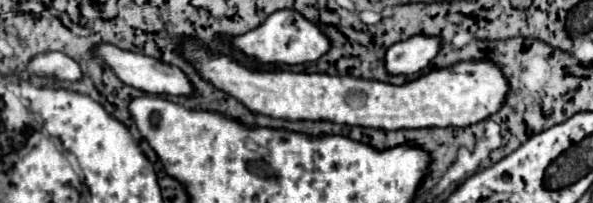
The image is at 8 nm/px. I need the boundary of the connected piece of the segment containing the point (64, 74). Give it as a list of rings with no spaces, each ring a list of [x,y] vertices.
[[[47,51],[47,53],[35,55],[27,63],[27,71],[37,77],[47,77],[47,79],[55,77],[59,81],[71,81],[71,83],[77,83],[83,79],[81,65],[61,51]]]

